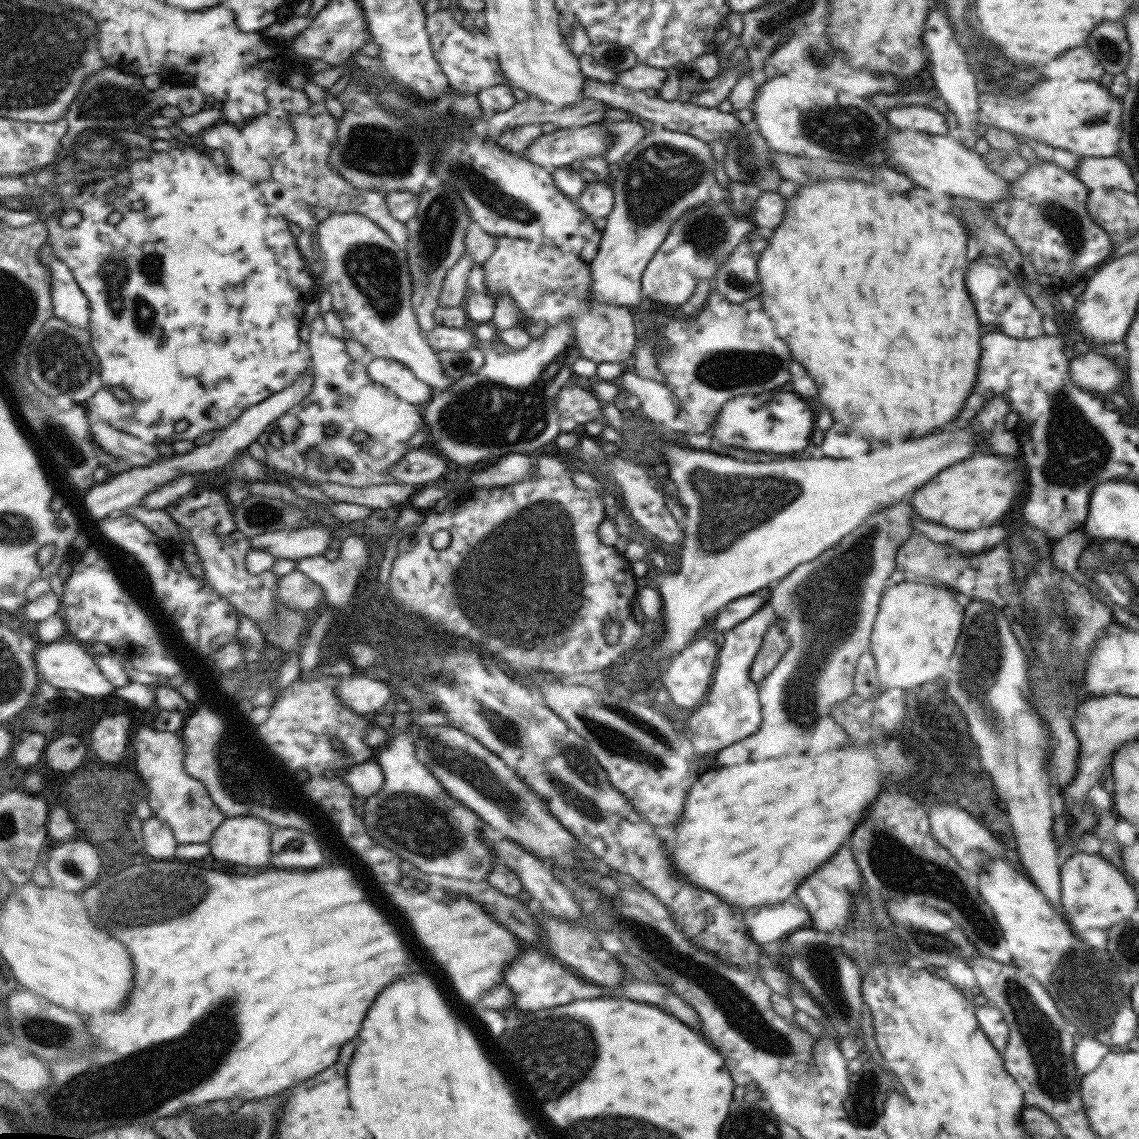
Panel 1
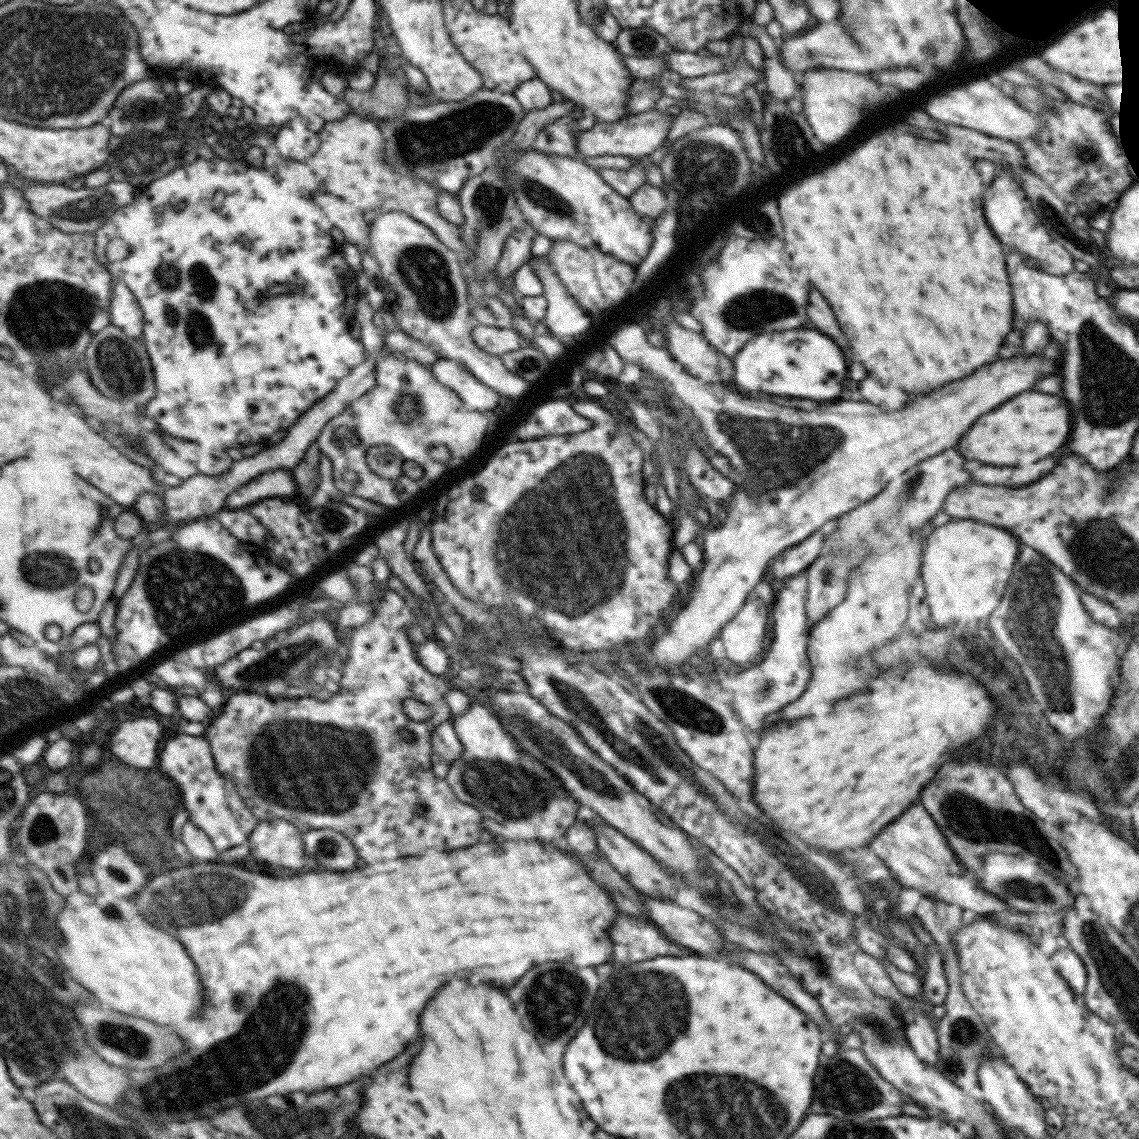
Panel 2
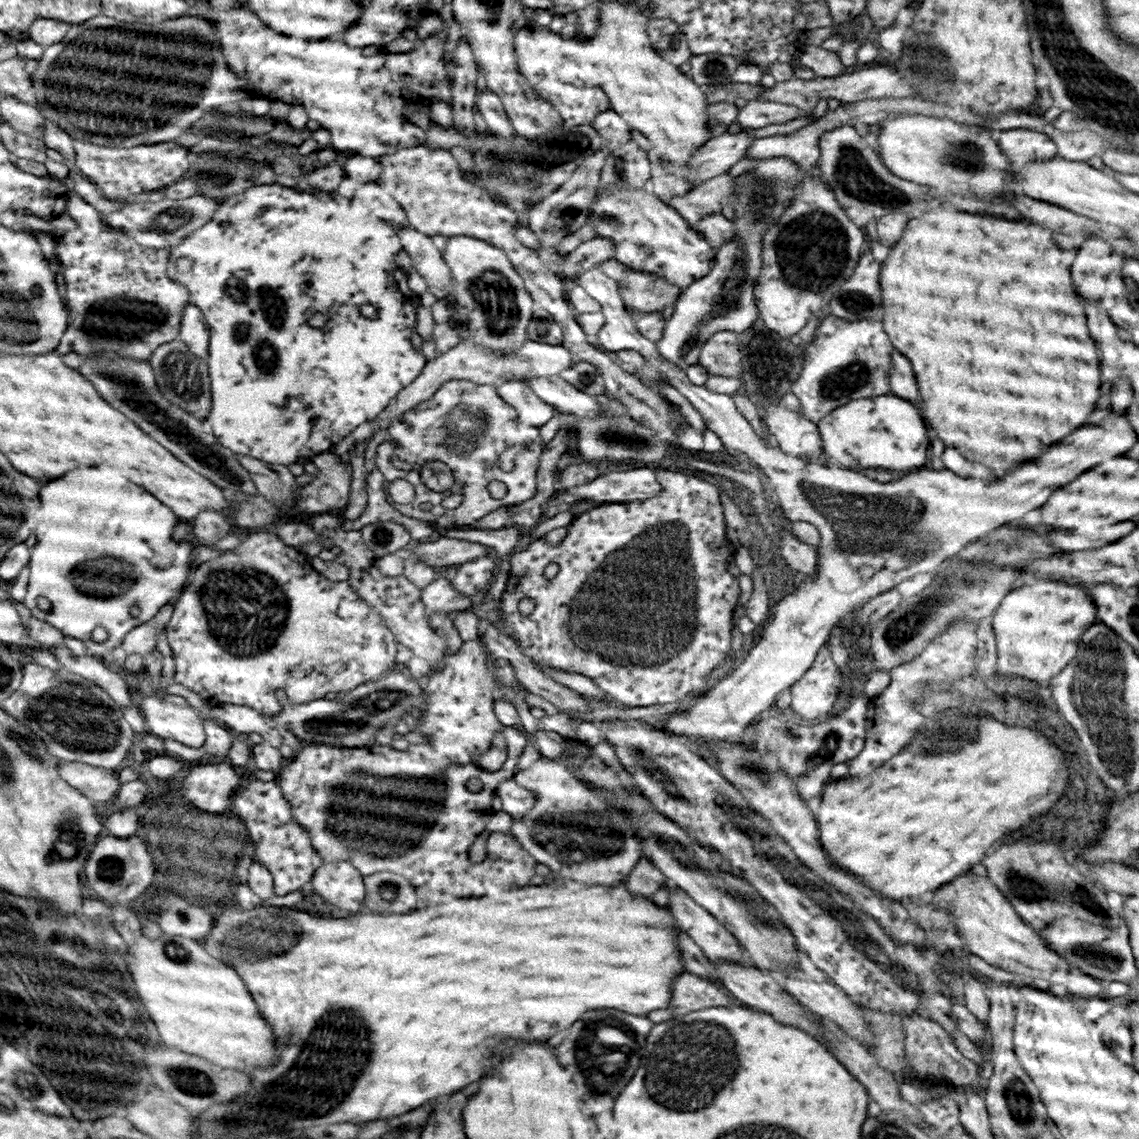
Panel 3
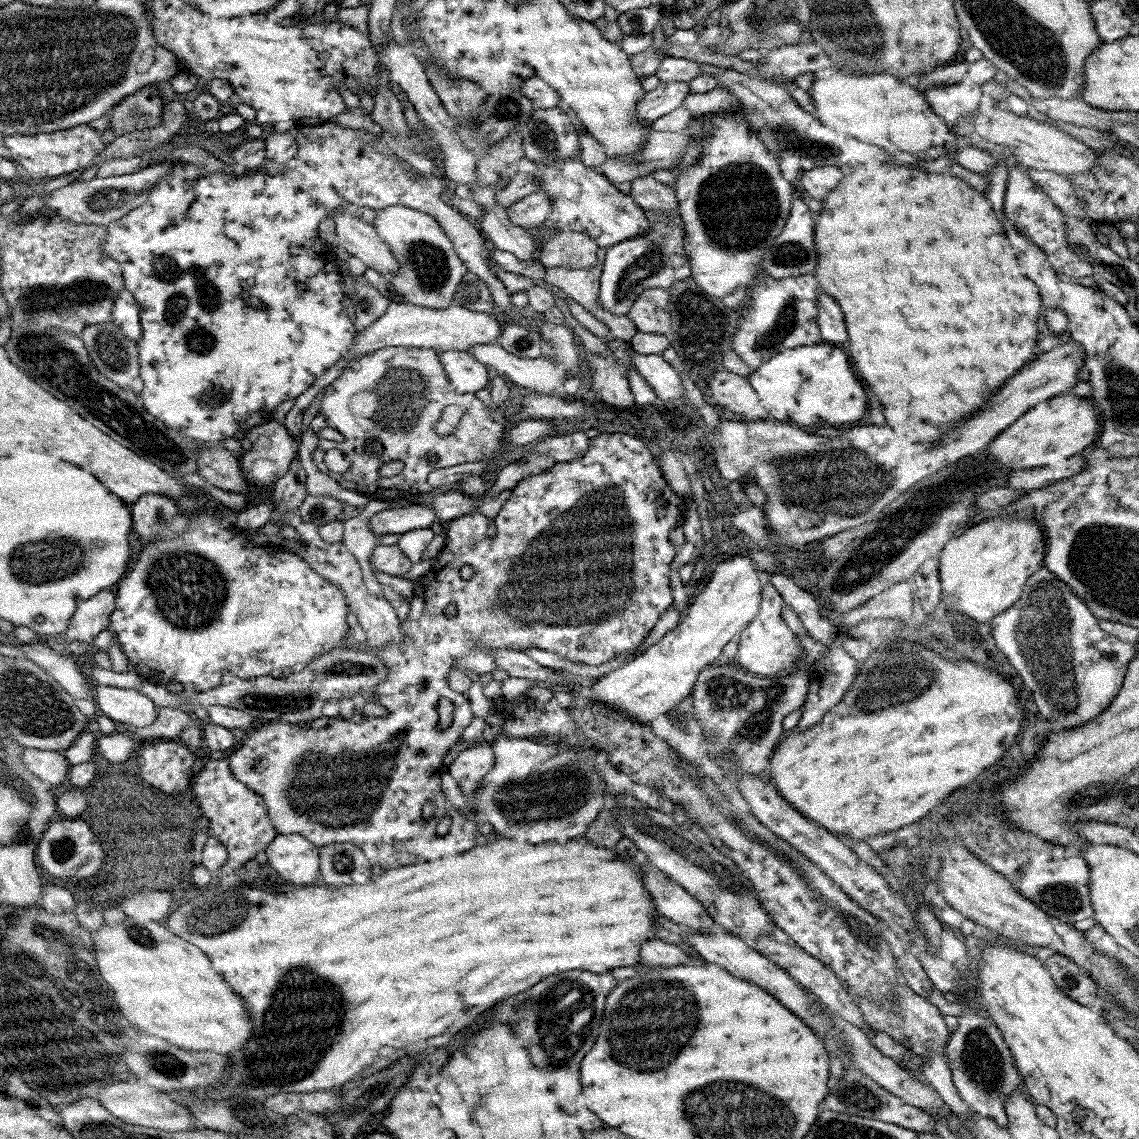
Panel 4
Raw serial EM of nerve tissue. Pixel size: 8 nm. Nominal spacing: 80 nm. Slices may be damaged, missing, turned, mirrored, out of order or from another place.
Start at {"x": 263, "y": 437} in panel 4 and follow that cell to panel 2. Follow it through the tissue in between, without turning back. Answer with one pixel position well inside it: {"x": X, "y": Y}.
{"x": 277, "y": 483}

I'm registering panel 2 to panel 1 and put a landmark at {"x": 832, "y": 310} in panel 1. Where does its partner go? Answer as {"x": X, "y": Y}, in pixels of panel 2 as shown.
{"x": 849, "y": 247}

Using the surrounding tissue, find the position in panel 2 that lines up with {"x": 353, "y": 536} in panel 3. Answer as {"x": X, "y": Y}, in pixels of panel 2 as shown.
{"x": 304, "y": 527}

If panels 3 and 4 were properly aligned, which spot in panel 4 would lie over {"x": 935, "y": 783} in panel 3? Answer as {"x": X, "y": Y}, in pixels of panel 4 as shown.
{"x": 881, "y": 730}

